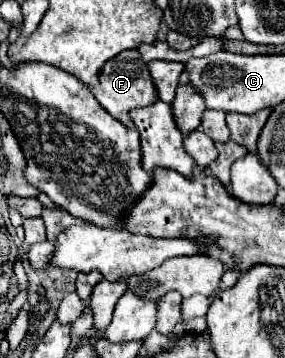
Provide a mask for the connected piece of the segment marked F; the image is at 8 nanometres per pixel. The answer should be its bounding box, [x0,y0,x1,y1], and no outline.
[88,49,158,127]

